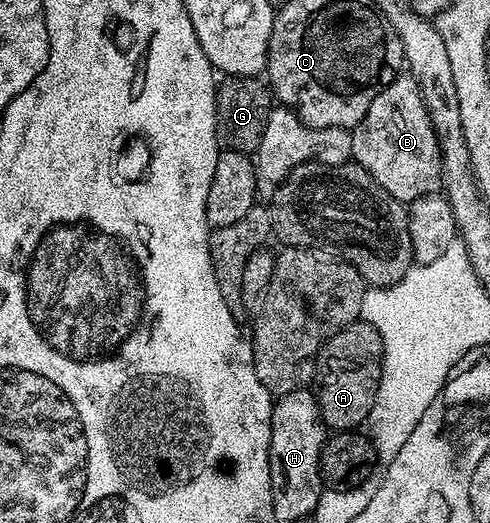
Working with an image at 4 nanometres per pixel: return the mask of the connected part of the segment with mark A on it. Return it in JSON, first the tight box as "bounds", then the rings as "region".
{"bounds":[314,326,383,432],"region":[[[354,326],[339,334],[318,361],[314,405],[319,407],[324,423],[335,432],[351,432],[366,423],[371,416],[377,380],[381,376],[383,344],[374,326]]]}

